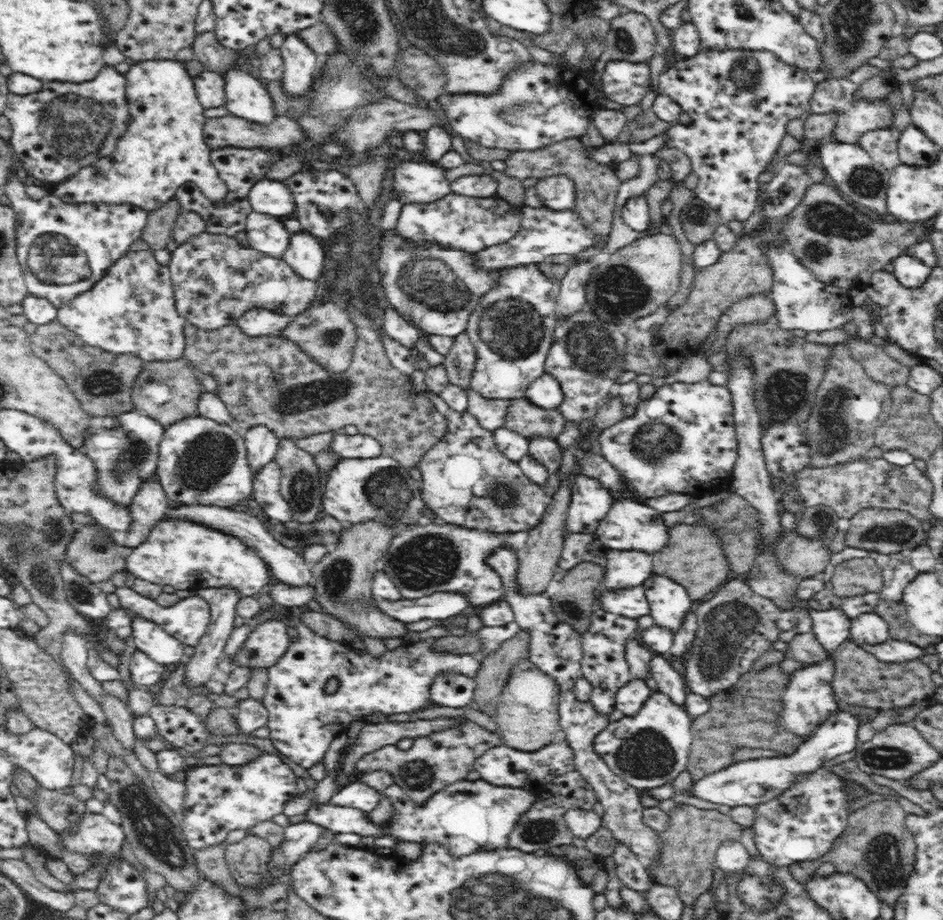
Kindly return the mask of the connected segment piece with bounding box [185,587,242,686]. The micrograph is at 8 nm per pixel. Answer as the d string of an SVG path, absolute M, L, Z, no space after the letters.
M230 587L203 588L197 591L197 594L209 604L211 620L207 634L200 638L198 644L195 646L194 654L187 660L185 679L189 684L204 686L210 680L210 676L212 676L216 665L220 663L227 640L236 628L234 619L237 616L237 602L242 596L238 595L237 591Z

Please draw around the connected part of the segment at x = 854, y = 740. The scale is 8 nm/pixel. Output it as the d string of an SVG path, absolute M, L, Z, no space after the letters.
M838 710L830 715L816 730L815 734L795 749L791 755L783 758L760 758L746 760L713 772L702 779L692 782L688 793L698 799L708 800L714 804L734 806L750 806L779 798L796 779L806 777L822 767L824 760L830 760L855 750L858 743L858 728L864 723L860 716L850 711Z

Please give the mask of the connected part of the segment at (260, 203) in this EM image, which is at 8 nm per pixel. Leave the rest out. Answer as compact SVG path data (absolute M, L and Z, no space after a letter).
M259 180L252 185L247 199L254 212L270 216L288 216L295 208L290 189L282 181Z

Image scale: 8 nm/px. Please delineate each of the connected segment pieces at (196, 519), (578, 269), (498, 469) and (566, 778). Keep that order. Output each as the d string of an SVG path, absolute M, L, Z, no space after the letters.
M186 505L169 509L165 517L165 521L168 519L183 519L185 522L201 523L205 527L225 532L226 535L232 535L236 539L242 540L250 549L257 553L258 557L263 558L263 562L268 565L268 572L270 572L271 578L278 580L279 583L292 587L303 587L313 582L311 565L304 561L301 556L298 556L294 550L279 544L268 532L265 524L262 524L256 516L250 516L250 514L245 514L244 512L235 512L231 508L215 505Z
M586 261L585 263L578 263L566 271L566 276L560 282L559 294L554 300L557 317L569 317L573 313L579 313L586 309L584 289L592 270L594 270L594 264Z
M416 369L410 376L412 388L416 392L427 393L434 401L440 414L447 417L446 434L434 447L420 459L419 470L422 474L421 498L436 517L447 523L468 529L486 532L528 532L532 531L544 517L548 508L548 497L544 488L528 479L519 463L510 460L496 446L492 431L480 427L480 423L468 412L458 412L449 407L436 393L430 392L424 380L424 371Z
M574 770L554 777L551 783L545 784L534 791L536 791L537 801L517 821L516 828L513 828L513 831L509 834L508 848L537 854L546 851L548 848L572 845L574 835L567 828L567 824L565 824L564 813L572 809L592 810L592 806L599 801L593 786L578 771Z

